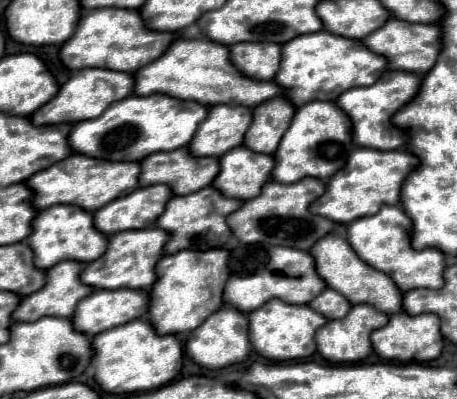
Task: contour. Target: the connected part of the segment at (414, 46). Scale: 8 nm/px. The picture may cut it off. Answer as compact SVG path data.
M389 19L381 29L373 31L363 43L389 59L389 69L401 69L415 75L425 75L433 63L437 63L437 55L441 53L441 27L425 25L425 23L405 23L403 19Z

